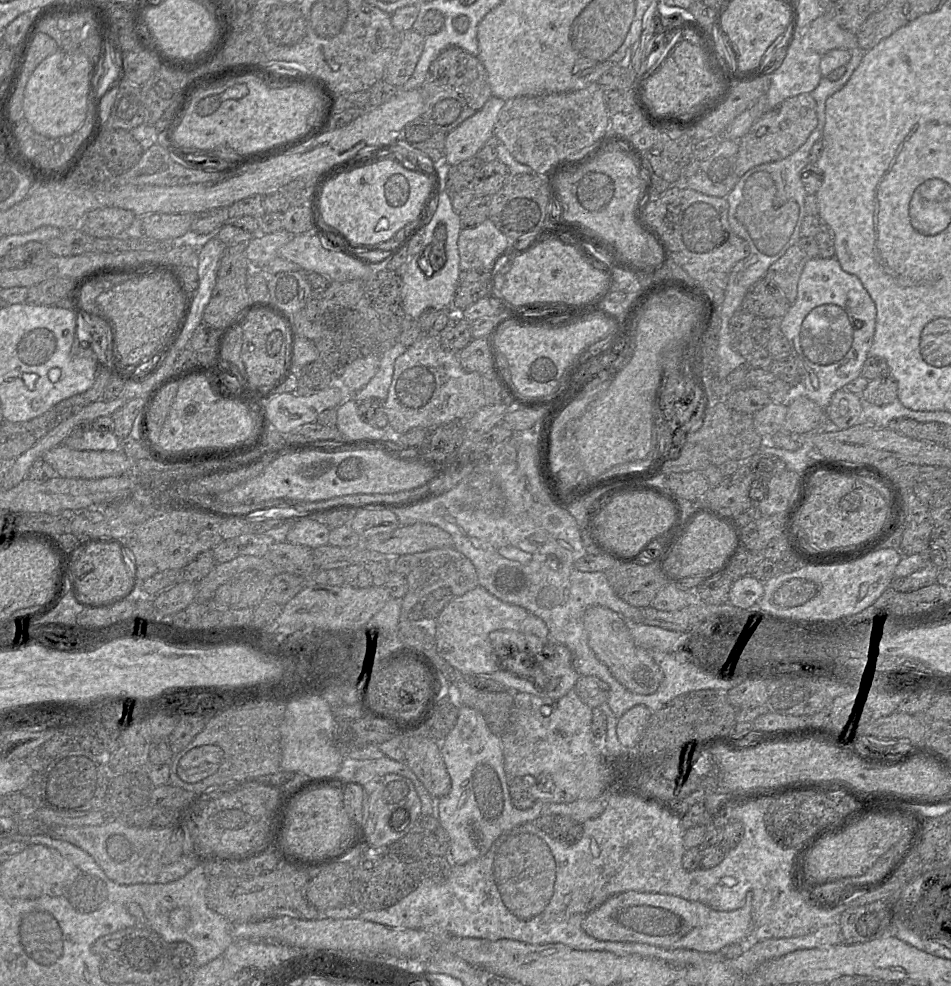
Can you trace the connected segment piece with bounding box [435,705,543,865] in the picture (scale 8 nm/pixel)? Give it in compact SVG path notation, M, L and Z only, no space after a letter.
M466 705L460 706L455 726L440 742L440 752L450 776L451 788L447 795L435 799L436 818L440 827L448 833L449 858L453 865L463 865L483 856L504 832L534 822L542 814L543 802L535 802L527 809L514 805L505 775L501 739L491 732L479 711Z

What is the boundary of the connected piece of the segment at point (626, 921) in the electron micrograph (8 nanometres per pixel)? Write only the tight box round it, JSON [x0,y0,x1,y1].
[581,891,752,953]

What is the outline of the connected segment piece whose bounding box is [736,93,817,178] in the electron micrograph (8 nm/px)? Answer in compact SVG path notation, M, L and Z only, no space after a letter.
M802 93L784 100L772 110L766 110L756 120L748 132L739 141L739 150L736 159L736 175L740 178L751 168L769 162L778 161L798 150L808 139L817 126L816 102L811 93Z

